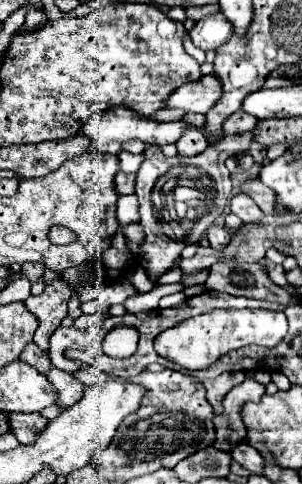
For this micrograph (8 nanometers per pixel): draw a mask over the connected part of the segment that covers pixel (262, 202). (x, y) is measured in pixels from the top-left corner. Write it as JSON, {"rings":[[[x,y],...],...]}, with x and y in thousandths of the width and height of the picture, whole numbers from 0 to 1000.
{"rings":[[[851,364],[818,368],[818,372],[798,380],[798,397],[825,401],[825,405],[844,413],[844,421],[851,421],[877,442],[904,442],[911,401],[904,401],[904,393],[897,393],[897,388],[871,384],[871,380],[858,376],[858,368],[851,368]]]}

